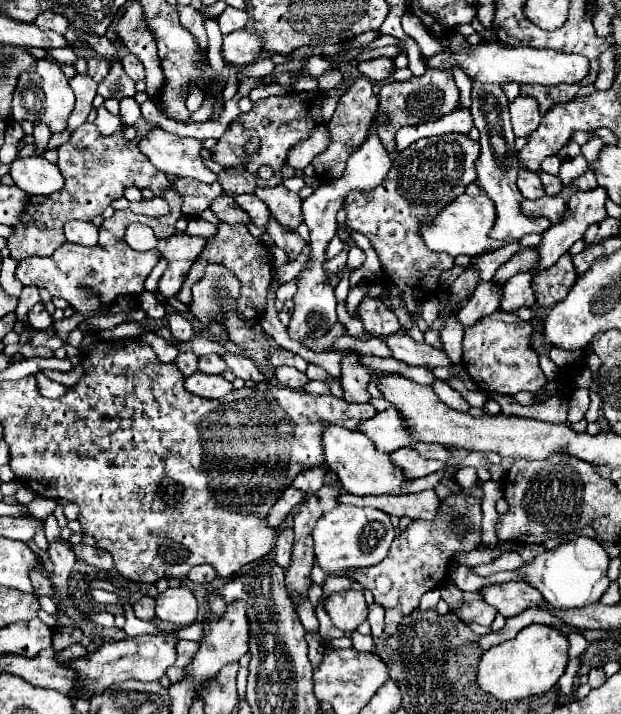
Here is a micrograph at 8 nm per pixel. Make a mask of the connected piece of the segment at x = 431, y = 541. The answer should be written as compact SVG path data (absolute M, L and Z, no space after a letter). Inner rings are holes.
M450 494L442 500L434 520L414 520L400 536L396 536L396 540L392 542L392 548L388 552L388 556L376 564L376 568L360 568L360 572L352 572L352 580L360 582L366 590L370 590L374 594L374 602L386 608L386 626L384 626L384 634L394 634L400 620L412 612L412 608L416 608L420 604L420 598L424 592L436 588L442 584L442 580L446 580L448 576L448 564L454 556L454 552L458 550L472 550L478 548L478 536L480 532L480 524L482 524L482 510L480 510L480 500L474 496L462 496L462 494ZM456 516L464 516L470 520L470 526L474 528L468 536L460 538L452 532L448 532L448 524L452 524L452 520Z

